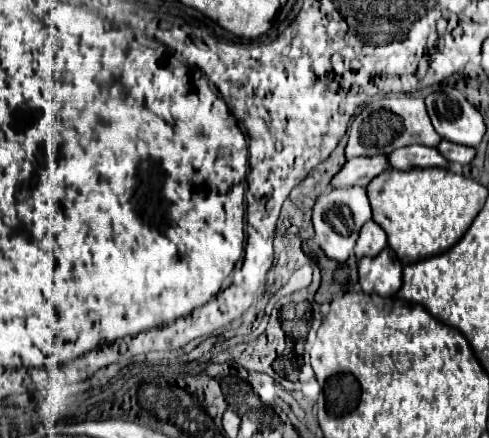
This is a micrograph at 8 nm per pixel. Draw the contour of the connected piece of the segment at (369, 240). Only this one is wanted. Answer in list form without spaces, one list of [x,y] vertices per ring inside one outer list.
[[[369,220],[359,234],[359,240],[355,244],[355,256],[363,258],[363,256],[377,256],[383,248],[387,246],[387,236],[383,232],[383,228],[379,224],[375,224],[373,220]]]

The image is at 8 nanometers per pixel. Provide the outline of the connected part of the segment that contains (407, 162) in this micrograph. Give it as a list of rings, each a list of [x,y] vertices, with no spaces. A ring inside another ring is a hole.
[[[411,144],[407,148],[397,148],[395,152],[387,154],[389,168],[395,170],[411,170],[411,168],[429,168],[429,166],[447,166],[447,160],[429,146],[421,144]]]

